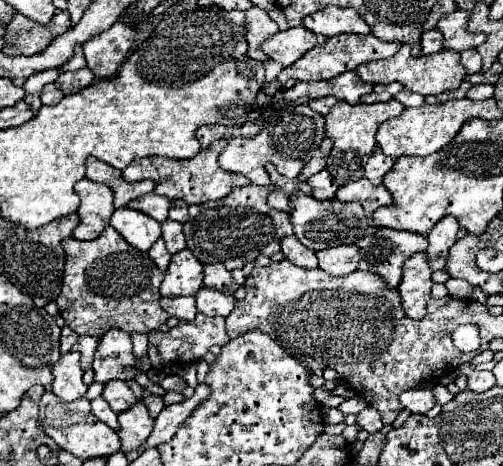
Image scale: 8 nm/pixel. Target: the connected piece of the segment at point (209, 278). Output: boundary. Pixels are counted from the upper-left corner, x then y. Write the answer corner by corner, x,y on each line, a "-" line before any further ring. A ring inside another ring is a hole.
206,264
204,266
204,286
212,290
220,290
228,296
232,296
240,286
234,282
230,270
222,264

